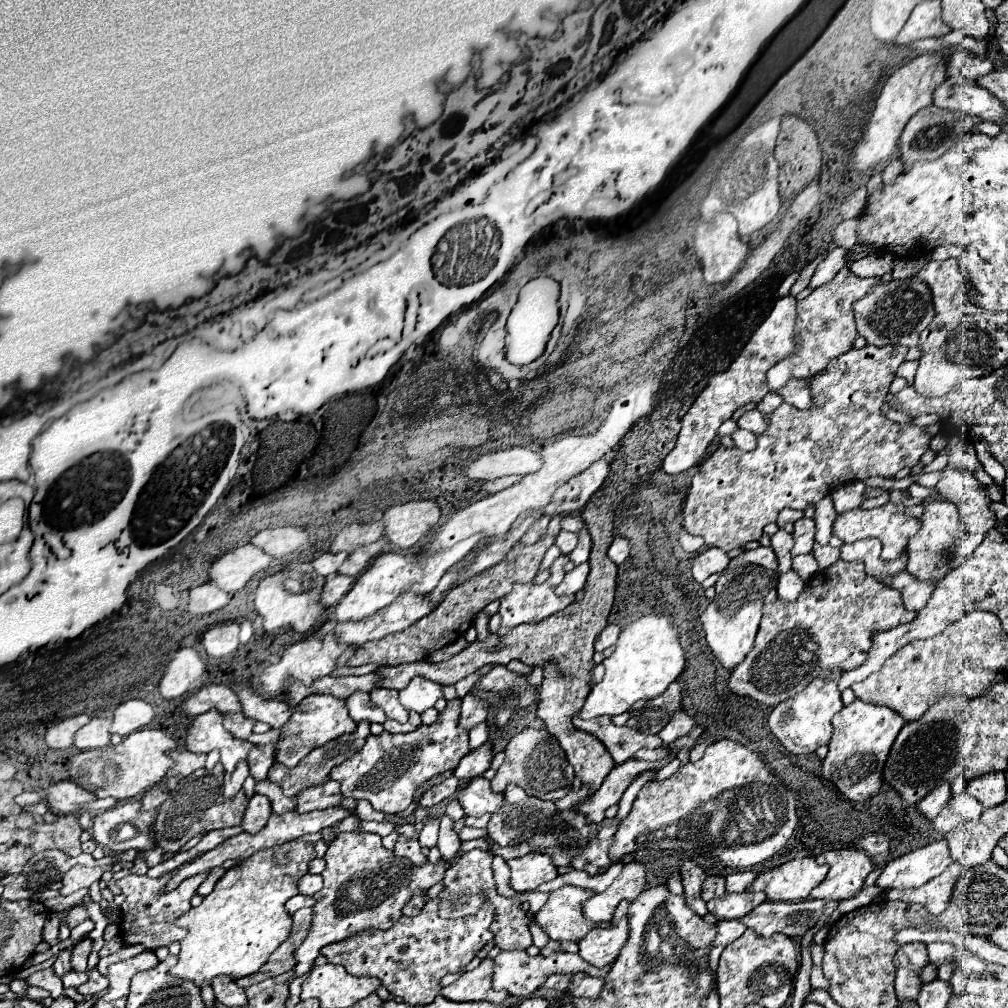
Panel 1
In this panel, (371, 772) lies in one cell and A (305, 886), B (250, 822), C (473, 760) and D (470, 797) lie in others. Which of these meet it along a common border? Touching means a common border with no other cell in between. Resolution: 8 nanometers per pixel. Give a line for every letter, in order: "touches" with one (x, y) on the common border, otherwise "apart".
A: apart
B: apart
C: touches (460, 760)
D: apart

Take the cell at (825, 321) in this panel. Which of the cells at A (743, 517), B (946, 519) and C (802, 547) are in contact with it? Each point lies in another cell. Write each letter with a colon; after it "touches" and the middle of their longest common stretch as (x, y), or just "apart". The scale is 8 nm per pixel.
A: touches (830, 362)
B: apart
C: apart

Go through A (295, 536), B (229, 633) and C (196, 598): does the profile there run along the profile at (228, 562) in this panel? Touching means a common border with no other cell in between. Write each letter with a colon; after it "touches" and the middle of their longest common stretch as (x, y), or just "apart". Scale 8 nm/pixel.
A: touches (261, 548)
B: apart
C: touches (218, 586)

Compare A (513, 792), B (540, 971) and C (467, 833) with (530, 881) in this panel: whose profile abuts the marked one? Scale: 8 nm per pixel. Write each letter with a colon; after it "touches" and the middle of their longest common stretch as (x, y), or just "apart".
A: touches (548, 855)
B: apart
C: apart

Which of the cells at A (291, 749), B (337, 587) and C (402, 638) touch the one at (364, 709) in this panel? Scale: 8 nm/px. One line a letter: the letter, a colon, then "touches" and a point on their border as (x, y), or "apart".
A: touches (348, 712)
B: apart
C: apart

